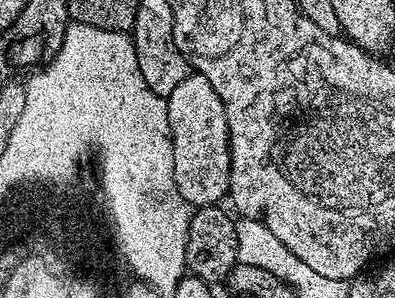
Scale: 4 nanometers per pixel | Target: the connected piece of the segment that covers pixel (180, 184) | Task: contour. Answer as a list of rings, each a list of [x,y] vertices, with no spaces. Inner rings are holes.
[[[191,71],[181,83],[177,83],[177,87],[173,87],[172,93],[165,100],[173,143],[173,175],[177,179],[177,191],[181,191],[187,204],[192,207],[219,205],[222,197],[224,200],[228,196],[231,187],[231,148],[225,107],[217,91],[213,91],[213,83],[209,83],[205,75]]]

